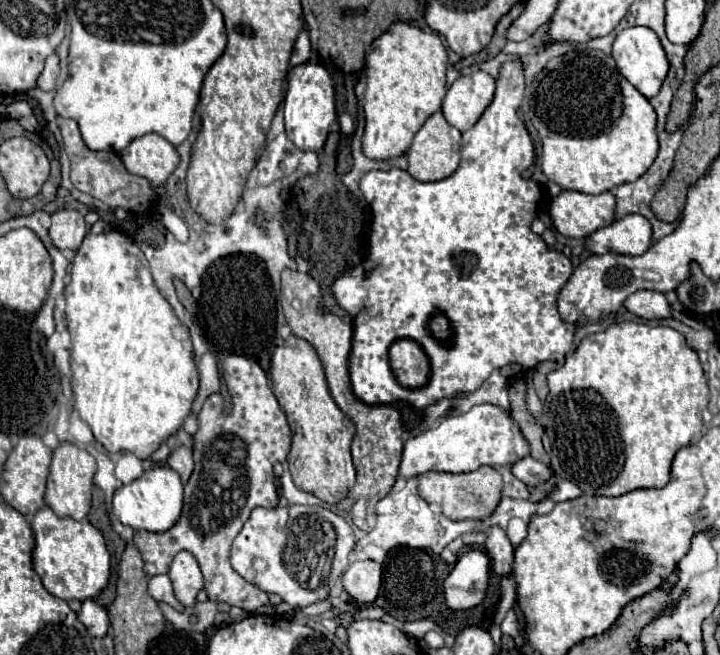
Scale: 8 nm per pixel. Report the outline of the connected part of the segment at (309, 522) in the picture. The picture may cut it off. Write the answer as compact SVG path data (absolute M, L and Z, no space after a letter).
M289 504L285 508L255 508L245 522L243 530L239 536L233 540L231 548L231 566L237 574L241 574L247 582L255 584L257 588L269 592L269 594L279 594L283 602L291 606L309 606L313 602L319 602L327 598L329 590L337 582L341 574L345 574L349 564L333 566L335 560L335 544L337 544L337 532L329 520L325 520L319 514L317 506L297 506Z

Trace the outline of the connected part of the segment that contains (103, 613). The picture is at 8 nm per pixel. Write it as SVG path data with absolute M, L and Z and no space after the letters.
M93 600L83 602L83 608L79 612L79 620L87 626L91 636L101 638L109 630L109 614L107 614L107 610L103 606L99 606L97 602L93 602Z

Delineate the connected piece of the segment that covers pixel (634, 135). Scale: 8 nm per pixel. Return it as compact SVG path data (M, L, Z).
M573 50L565 56L553 58L531 84L533 126L543 142L543 174L559 184L563 190L577 190L585 194L601 194L619 184L641 178L657 156L655 110L649 100L617 70L615 60L601 50Z

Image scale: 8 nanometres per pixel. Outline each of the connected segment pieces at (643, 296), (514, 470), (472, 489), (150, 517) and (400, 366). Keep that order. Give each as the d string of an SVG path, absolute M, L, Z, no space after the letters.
M639 290L625 300L625 308L645 320L663 320L671 316L671 306L665 294L655 290Z
M525 456L525 458L517 460L515 464L509 466L509 470L511 470L511 474L515 478L519 478L521 482L525 482L529 488L537 486L539 482L543 482L543 480L547 480L551 476L551 470L543 462L535 460L531 456Z
M481 466L467 474L447 474L447 472L427 472L419 476L419 496L429 504L439 504L449 520L483 520L493 514L501 500L503 480L499 472L491 466Z
M163 464L149 468L147 472L143 472L141 478L115 490L113 514L133 530L165 532L177 522L177 516L181 514L181 504L183 504L183 484L177 472L173 472L173 468Z
M397 340L389 348L389 358L397 372L397 380L407 388L419 388L429 378L429 358L413 340Z

